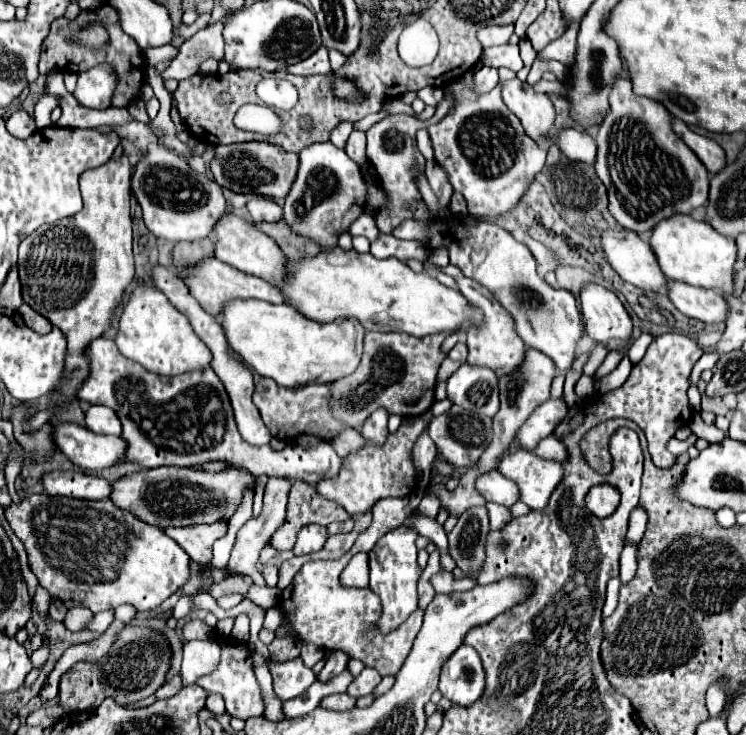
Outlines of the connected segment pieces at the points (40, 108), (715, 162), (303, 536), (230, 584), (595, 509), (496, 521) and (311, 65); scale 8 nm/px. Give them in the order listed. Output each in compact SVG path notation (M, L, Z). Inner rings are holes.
M43 95L37 101L37 105L35 105L35 117L33 117L37 129L43 129L43 127L49 127L51 125L49 115L51 115L51 111L55 107L59 107L59 97L55 97L55 95Z
M673 119L673 129L675 133L687 143L687 147L691 151L695 151L695 155L701 159L701 163L707 167L707 171L711 175L717 175L719 171L723 171L723 167L727 165L725 161L725 151L713 141L713 139L707 139L703 135L697 135L693 133L683 121L679 119Z
M309 525L307 529L299 531L299 537L297 537L293 553L295 555L307 555L307 553L313 553L313 551L319 551L325 545L325 541L327 541L325 527Z
M231 575L231 577L227 577L225 581L215 583L215 585L211 587L211 595L213 595L215 599L217 599L217 597L223 597L223 595L229 595L229 593L241 593L241 595L245 595L251 585L253 585L251 577L247 577L247 575Z
M595 485L591 487L591 491L587 493L587 507L591 509L591 513L599 519L609 517L617 505L619 505L619 491L611 485Z
M487 503L487 509L489 509L489 517L491 517L491 529L495 529L495 531L503 529L513 519L511 511L507 507L501 507L501 505L495 505L495 503Z
M319 47L309 59L299 61L295 65L287 65L285 71L293 73L293 75L327 75L327 73L331 73L327 49Z

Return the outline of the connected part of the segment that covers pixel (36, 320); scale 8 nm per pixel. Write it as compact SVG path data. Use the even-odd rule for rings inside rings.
M23 303L19 311L21 311L21 315L23 315L23 321L25 321L33 331L37 331L39 335L45 335L45 333L49 333L49 331L53 329L53 325L51 325L43 315L39 315L37 311L33 311L27 303Z

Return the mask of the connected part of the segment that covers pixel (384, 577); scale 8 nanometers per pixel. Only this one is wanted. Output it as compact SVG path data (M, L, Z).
M399 527L387 535L383 535L375 549L369 551L369 567L371 567L371 591L379 595L383 605L383 615L379 619L379 629L383 633L389 633L397 629L409 615L418 608L417 584L423 569L417 565L417 547L415 547L417 533Z

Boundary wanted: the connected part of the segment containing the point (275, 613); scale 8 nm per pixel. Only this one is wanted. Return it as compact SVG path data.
M271 607L266 611L263 627L271 629L271 631L277 631L282 625L283 618L279 607Z

